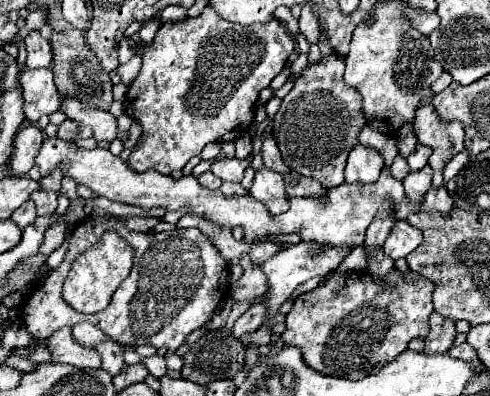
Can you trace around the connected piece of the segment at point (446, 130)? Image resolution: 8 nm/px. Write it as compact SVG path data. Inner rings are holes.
M422 105L416 111L416 137L424 145L432 147L432 155L428 159L428 165L434 171L432 185L440 187L442 181L442 169L444 165L462 151L462 141L464 141L464 129L458 121L454 123L442 123L438 121L438 115L432 105Z

